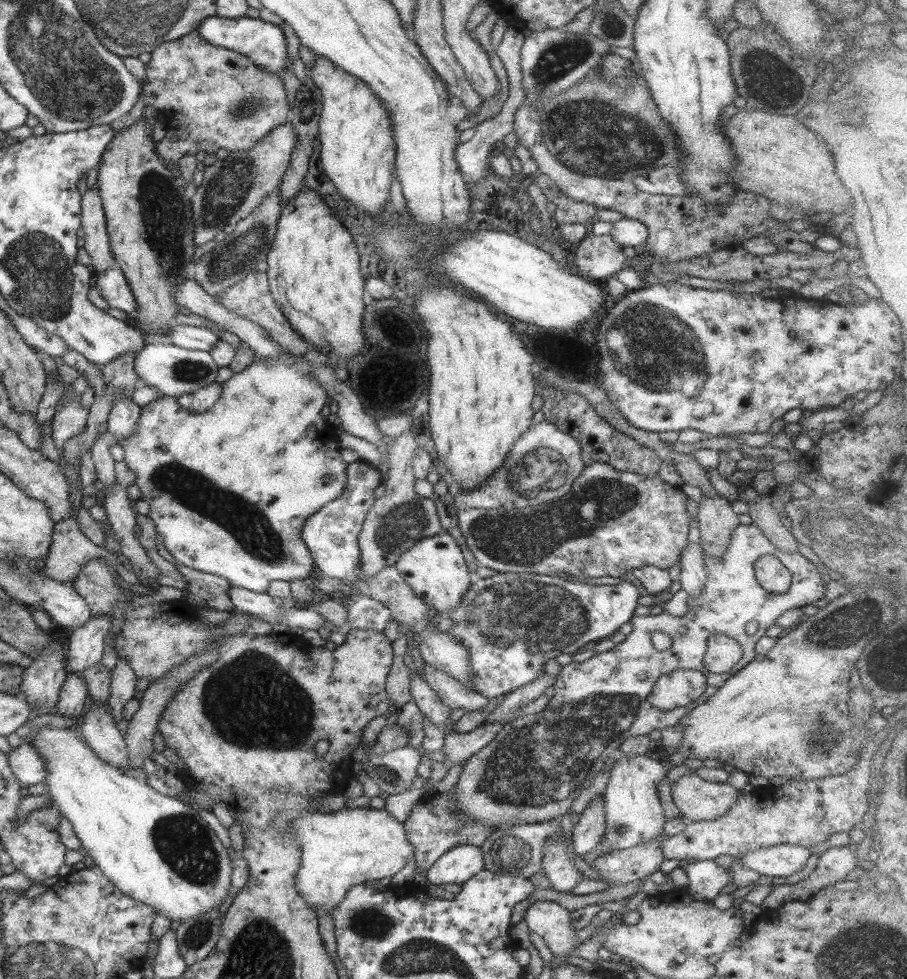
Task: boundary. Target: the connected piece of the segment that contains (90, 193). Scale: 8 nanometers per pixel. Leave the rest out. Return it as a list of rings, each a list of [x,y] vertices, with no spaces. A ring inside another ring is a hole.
[[[97,183],[87,191],[81,200],[82,230],[85,232],[85,249],[92,258],[90,268],[97,273],[117,266],[110,253],[109,236],[103,202]]]

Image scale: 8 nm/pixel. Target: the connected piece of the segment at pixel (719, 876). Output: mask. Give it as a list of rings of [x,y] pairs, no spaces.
[[[713,860],[691,862],[684,868],[688,877],[688,894],[694,900],[709,900],[720,895],[725,885],[735,881],[733,872],[717,865]]]

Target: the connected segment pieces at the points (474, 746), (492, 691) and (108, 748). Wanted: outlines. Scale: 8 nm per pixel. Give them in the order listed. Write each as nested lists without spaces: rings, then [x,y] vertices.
[[[495,722],[495,723],[486,723],[484,725],[480,725],[476,730],[468,732],[468,733],[448,733],[448,729],[446,730],[446,735],[444,736],[444,747],[442,747],[441,751],[445,755],[445,766],[449,769],[454,766],[454,764],[460,764],[460,762],[468,761],[471,756],[477,754],[480,750],[484,749],[492,738],[496,737],[500,731],[502,731],[504,726],[504,722]]]
[[[470,572],[468,575],[471,583],[469,592],[456,608],[445,614],[455,625],[444,633],[454,637],[468,649],[475,674],[473,688],[488,699],[530,684],[545,672],[542,664],[547,660],[555,659],[560,654],[574,655],[577,648],[587,642],[612,636],[622,624],[631,621],[637,602],[643,601],[638,587],[620,577],[580,579],[564,572],[554,575],[499,572],[491,578],[481,578],[476,572]]]
[[[89,701],[89,708],[80,722],[82,738],[94,755],[114,768],[130,768],[125,738],[117,727],[110,706]]]

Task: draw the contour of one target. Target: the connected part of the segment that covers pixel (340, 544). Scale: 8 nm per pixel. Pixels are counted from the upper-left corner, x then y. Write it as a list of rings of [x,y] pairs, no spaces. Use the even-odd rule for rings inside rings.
[[[358,460],[346,467],[347,481],[344,490],[336,500],[328,501],[318,512],[312,513],[304,521],[300,539],[311,552],[313,561],[324,577],[338,580],[361,580],[359,578],[360,548],[358,538],[363,522],[372,505],[376,502],[374,490],[383,483],[382,475],[376,467]]]

